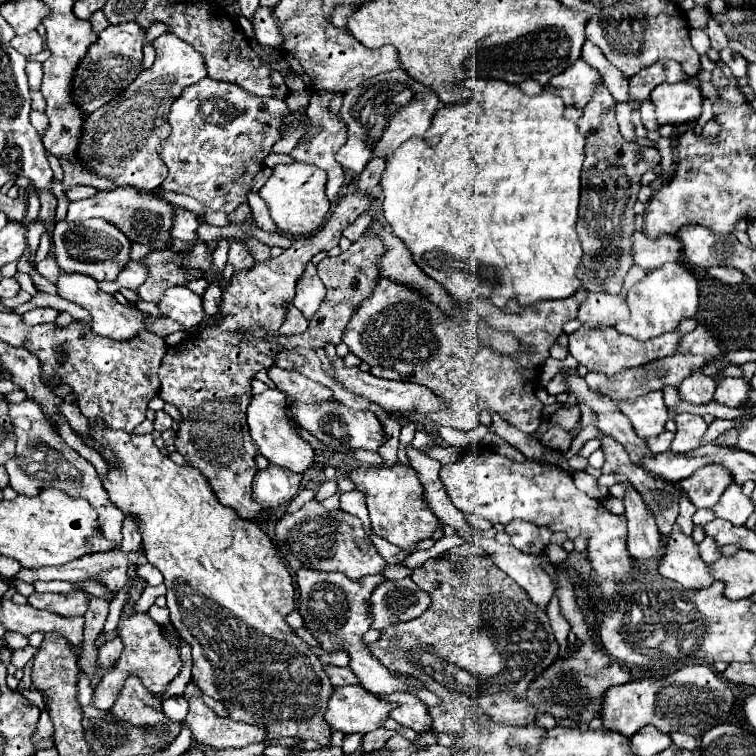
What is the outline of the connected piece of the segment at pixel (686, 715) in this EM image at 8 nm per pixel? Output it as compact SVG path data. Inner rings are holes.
M691 664L663 678L641 678L621 688L611 688L605 694L605 712L601 720L607 730L615 730L627 738L647 724L657 726L665 734L683 732L701 738L707 730L727 724L733 704L733 690L711 666Z

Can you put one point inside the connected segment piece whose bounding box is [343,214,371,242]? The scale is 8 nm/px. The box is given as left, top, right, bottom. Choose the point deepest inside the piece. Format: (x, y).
(353, 231)

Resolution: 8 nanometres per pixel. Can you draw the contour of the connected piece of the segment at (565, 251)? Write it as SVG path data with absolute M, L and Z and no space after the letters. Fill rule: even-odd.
M469 78L469 80L465 80L465 86L474 91L477 96L475 96L469 104L457 104L457 106L447 106L447 108L439 108L439 110L437 110L437 116L433 118L433 124L435 124L435 128L437 128L435 132L437 132L437 136L439 136L439 144L437 144L435 148L425 146L423 140L407 140L407 142L397 150L397 154L393 154L393 156L387 160L389 168L385 168L385 176L383 176L383 180L381 180L381 190L383 190L383 196L385 196L385 202L383 202L385 220L389 222L393 234L395 234L397 238L401 238L405 244L409 244L409 250L413 252L415 264L417 264L429 278L433 278L433 280L437 280L439 284L443 284L445 290L449 292L449 296L453 296L453 298L455 298L457 302L461 302L461 304L471 304L475 298L487 298L487 300L491 300L497 308L505 308L509 300L515 300L519 306L529 306L529 304L535 304L535 302L541 302L541 300L561 300L561 298L573 296L573 294L577 292L577 288L581 286L581 280L577 278L575 272L577 272L577 268L579 268L579 264L581 264L583 252L581 252L581 244L579 244L579 238L577 238L577 232L575 232L575 224L577 224L577 208L579 208L580 201L581 164L583 164L583 158L585 158L585 136L577 130L577 126L575 126L573 122L569 122L569 120L563 118L565 104L563 104L563 100L561 100L559 96L555 96L555 94L541 92L541 94L535 94L535 96L527 96L527 94L523 94L523 92L519 90L519 86L513 86L513 84L507 84L507 82L501 82L501 80L486 80L483 78ZM453 260L461 260L459 264L467 262L467 264L465 264L467 268L461 268L461 270L459 270L459 268L447 268L445 262L453 262Z

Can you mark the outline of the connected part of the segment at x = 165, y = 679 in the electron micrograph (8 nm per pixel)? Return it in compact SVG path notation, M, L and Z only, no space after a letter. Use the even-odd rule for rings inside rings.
M131 578L131 588L129 588L129 594L127 594L129 598L127 598L127 602L123 606L123 612L121 612L121 618L119 618L119 626L117 626L117 634L123 640L125 648L123 648L123 654L117 660L117 664L109 670L109 674L95 688L97 700L103 706L107 706L107 708L113 706L113 702L117 700L117 696L119 696L123 684L125 684L125 680L131 674L139 676L141 682L143 682L143 686L149 692L153 692L155 696L161 696L167 690L167 686L171 684L171 680L179 674L181 666L183 666L183 662L179 658L179 650L167 640L167 636L163 634L163 628L147 612L143 612L143 614L135 612L135 604L141 598L141 592L143 592L141 580Z

